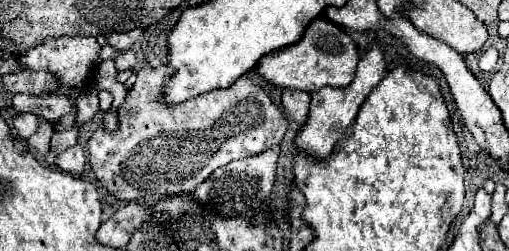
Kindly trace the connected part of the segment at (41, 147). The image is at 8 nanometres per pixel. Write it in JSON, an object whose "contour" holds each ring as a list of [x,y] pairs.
{"contour":[[[39,120],[39,130],[27,140],[25,152],[37,156],[37,158],[45,158],[49,152],[49,140],[53,136],[53,128],[47,120]]]}

